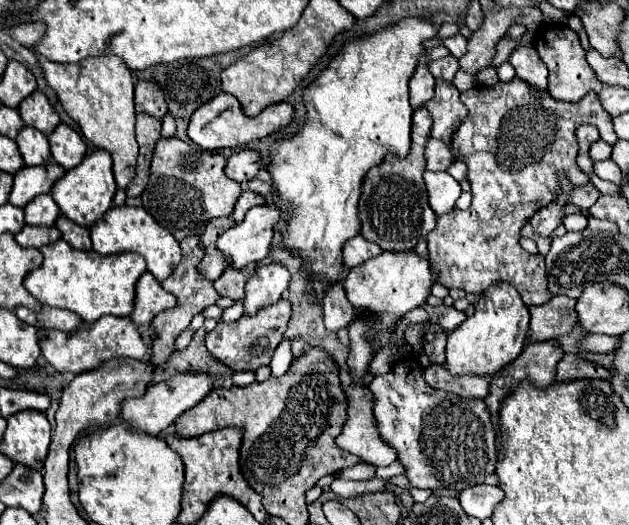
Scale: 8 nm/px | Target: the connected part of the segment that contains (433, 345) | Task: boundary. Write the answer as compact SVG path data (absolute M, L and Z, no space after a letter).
M440 331L436 333L434 342L424 344L424 351L432 364L443 364L445 361L445 346L447 333Z

